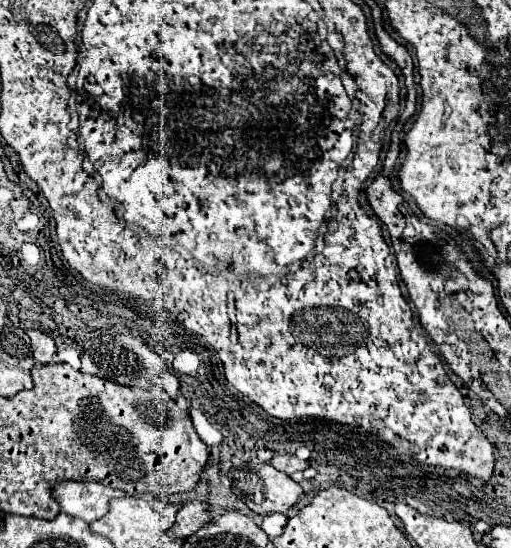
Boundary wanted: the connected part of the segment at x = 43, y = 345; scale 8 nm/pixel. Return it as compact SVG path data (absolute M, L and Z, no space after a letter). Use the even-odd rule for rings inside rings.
M28 331L28 337L32 339L32 355L38 363L52 363L52 355L56 353L56 345L54 339L42 331Z

